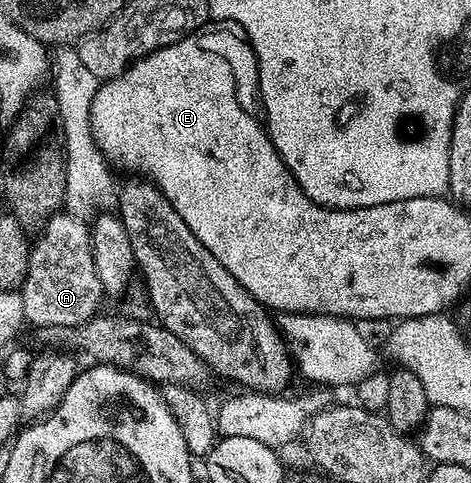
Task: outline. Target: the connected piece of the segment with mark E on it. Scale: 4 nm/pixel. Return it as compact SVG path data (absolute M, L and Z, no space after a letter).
M228 27L220 28L224 29L212 29L209 33L204 33L205 31L189 33L187 37L178 39L172 45L147 53L144 57L133 61L116 77L103 82L97 88L90 107L90 127L94 143L102 151L104 160L109 166L117 170L118 168L125 169L128 175L139 175L160 189L162 195L166 195L166 199L174 207L174 211L182 215L186 227L194 231L202 247L206 247L206 251L210 251L214 259L218 259L218 263L222 263L222 267L226 267L226 271L230 271L230 275L234 275L234 279L238 279L242 288L265 309L275 311L277 314L278 312L284 313L283 315L323 313L351 315L353 318L362 319L362 311L364 307L368 307L368 291L362 287L362 281L366 279L368 273L358 265L358 259L351 253L354 247L354 233L358 231L358 209L328 209L324 205L314 203L304 194L302 187L278 155L261 118L257 114L255 117L248 110L247 103L236 94L236 89L255 90L257 88L256 52L239 32Z

